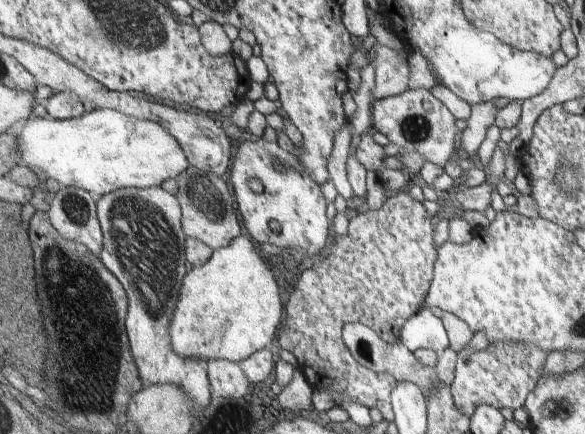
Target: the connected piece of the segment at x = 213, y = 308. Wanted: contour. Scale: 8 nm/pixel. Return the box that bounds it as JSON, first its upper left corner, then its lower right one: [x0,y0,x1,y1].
[170,233,286,363]

